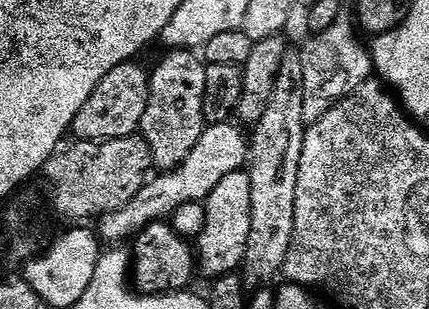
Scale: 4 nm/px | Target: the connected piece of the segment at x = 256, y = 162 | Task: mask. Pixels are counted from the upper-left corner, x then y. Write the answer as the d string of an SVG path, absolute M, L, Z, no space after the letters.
M285 50L278 78L262 121L250 131L246 170L250 177L250 241L242 268L245 288L260 287L284 270L294 233L294 197L298 193L298 165L306 122L303 117L302 59L299 50Z

